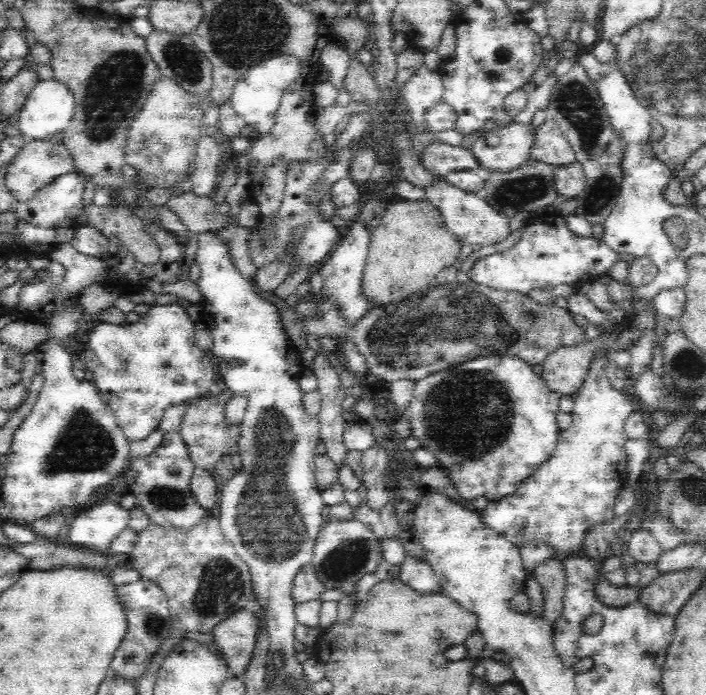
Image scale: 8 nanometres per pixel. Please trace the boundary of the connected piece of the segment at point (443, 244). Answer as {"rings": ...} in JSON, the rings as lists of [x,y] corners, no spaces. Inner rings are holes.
{"rings":[[[428,200],[403,201],[385,208],[379,225],[371,232],[366,268],[363,269],[360,292],[371,306],[401,301],[409,296],[424,292],[430,288],[438,274],[446,268],[455,266],[462,245],[446,228],[442,215]]]}

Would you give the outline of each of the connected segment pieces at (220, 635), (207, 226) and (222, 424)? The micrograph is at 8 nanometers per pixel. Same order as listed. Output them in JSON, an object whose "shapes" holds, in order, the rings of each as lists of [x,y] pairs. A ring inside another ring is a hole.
{"shapes":[[[[249,606],[230,616],[228,619],[223,620],[221,624],[218,624],[213,629],[213,649],[221,656],[223,663],[226,664],[227,675],[229,677],[242,676],[247,670],[250,660],[252,660],[254,646],[256,646],[258,630],[260,630],[260,623],[258,623],[256,615],[252,613]]],[[[192,192],[175,193],[165,205],[166,209],[176,212],[188,231],[184,243],[189,237],[195,237],[209,230],[219,231],[228,224],[228,215],[217,211],[217,204],[209,197],[200,197]]],[[[205,396],[191,401],[186,408],[186,416],[179,424],[179,435],[187,446],[187,454],[195,467],[203,468],[214,473],[217,464],[223,458],[230,458],[238,454],[238,436],[241,423],[233,424],[225,417],[225,404],[217,402],[214,396]]]]}

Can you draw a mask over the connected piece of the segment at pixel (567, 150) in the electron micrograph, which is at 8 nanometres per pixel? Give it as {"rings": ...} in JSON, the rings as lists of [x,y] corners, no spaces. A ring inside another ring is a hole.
{"rings":[[[547,117],[545,122],[535,130],[530,162],[545,163],[555,168],[575,162],[572,146],[558,124],[555,124],[550,117]]]}

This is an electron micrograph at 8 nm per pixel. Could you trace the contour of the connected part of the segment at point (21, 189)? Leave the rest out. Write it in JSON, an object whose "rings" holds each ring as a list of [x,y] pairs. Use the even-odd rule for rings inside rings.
{"rings":[[[25,140],[19,154],[12,160],[9,171],[5,173],[5,184],[9,186],[13,197],[20,202],[26,202],[58,176],[75,172],[75,163],[68,146],[63,143],[53,144],[50,140]]]}

